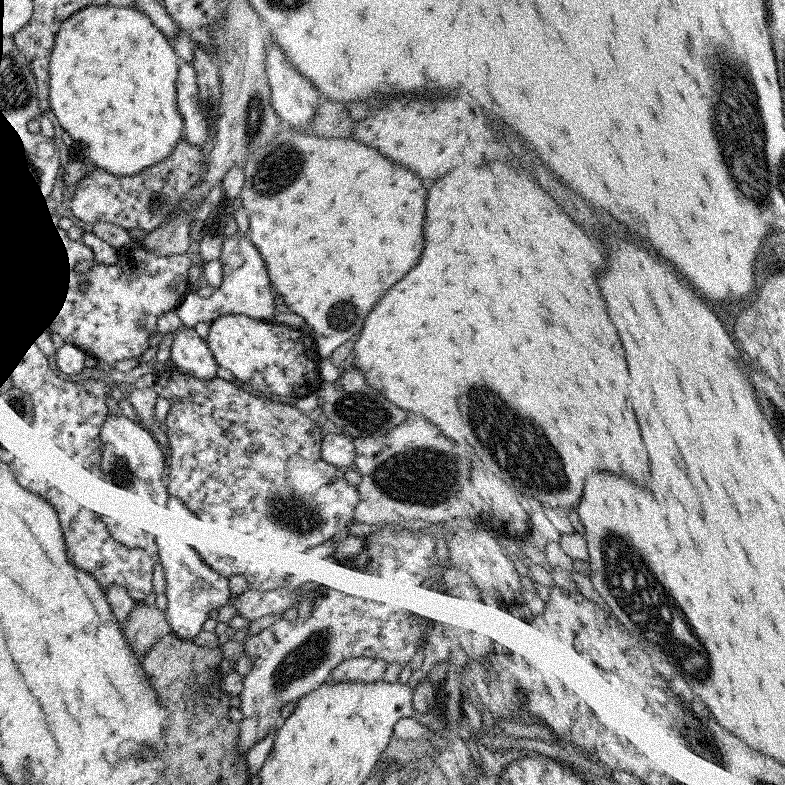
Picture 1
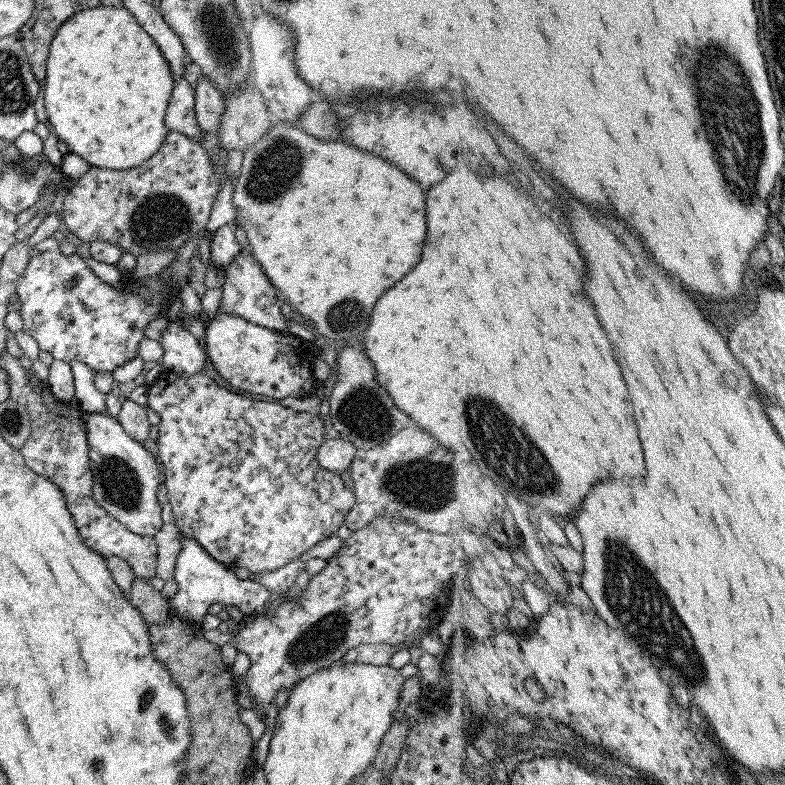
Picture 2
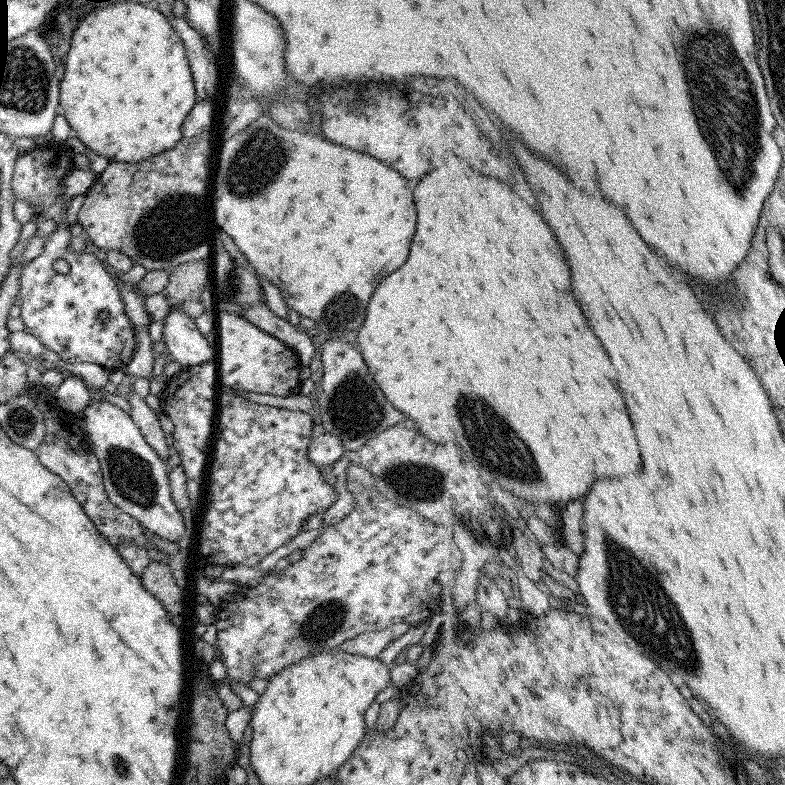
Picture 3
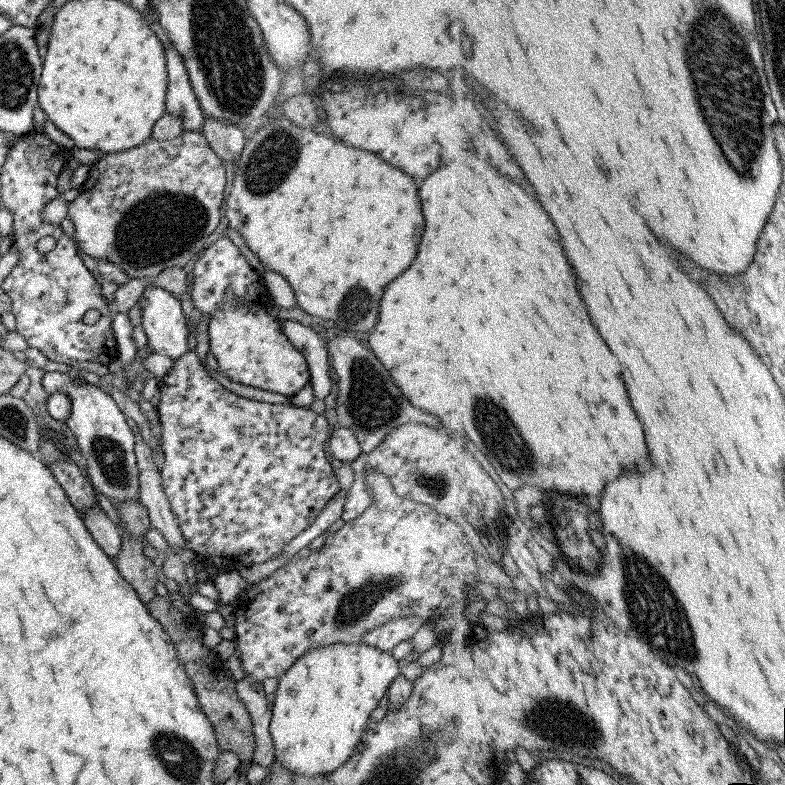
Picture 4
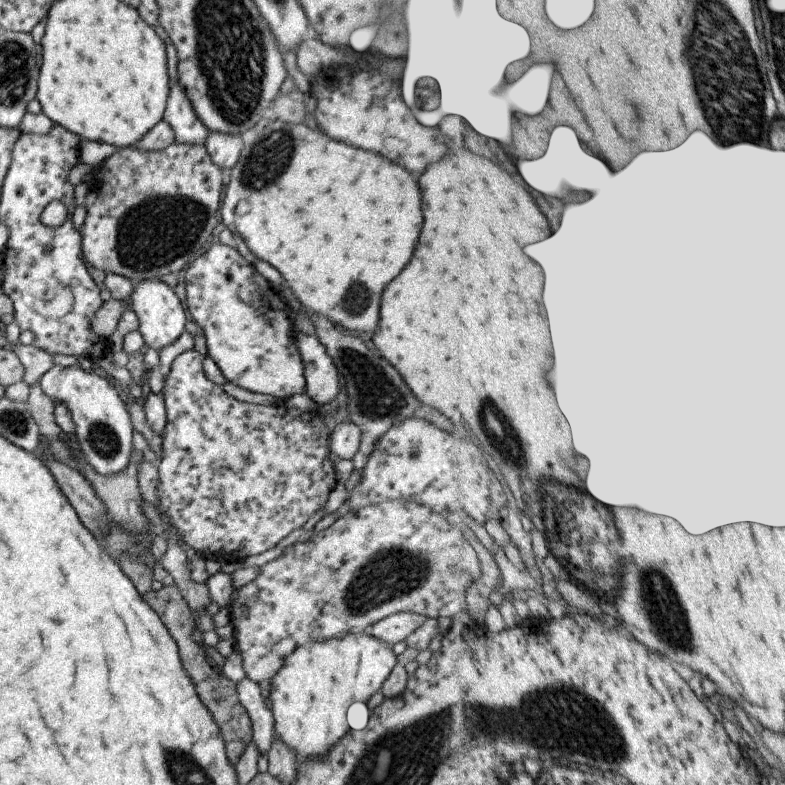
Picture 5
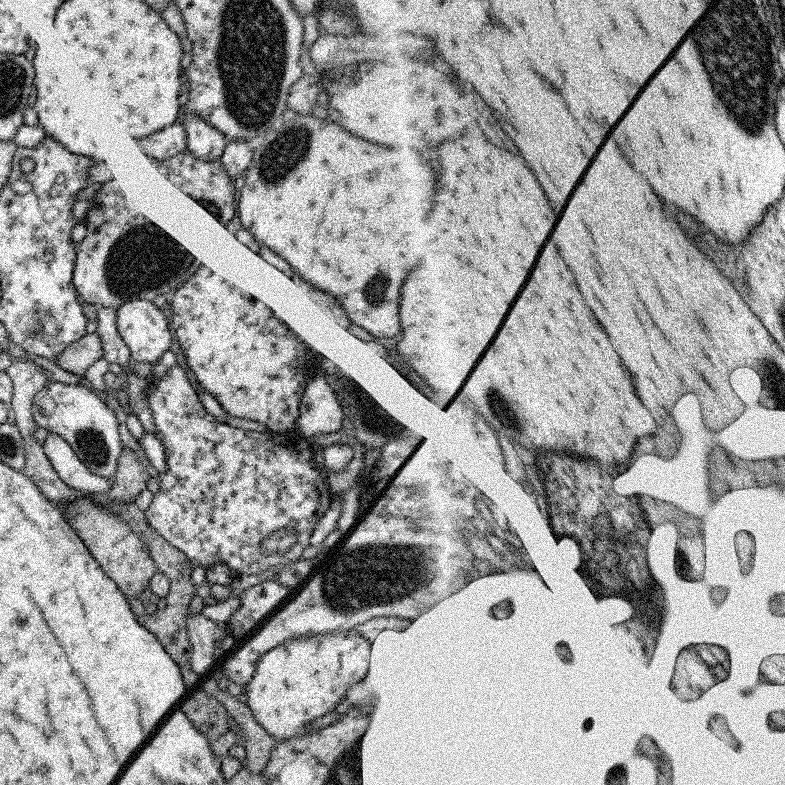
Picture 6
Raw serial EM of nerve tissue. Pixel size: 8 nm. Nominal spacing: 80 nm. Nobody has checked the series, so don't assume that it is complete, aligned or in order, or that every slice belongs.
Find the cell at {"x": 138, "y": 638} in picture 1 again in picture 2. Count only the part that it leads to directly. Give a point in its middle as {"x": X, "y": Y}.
{"x": 152, "y": 606}

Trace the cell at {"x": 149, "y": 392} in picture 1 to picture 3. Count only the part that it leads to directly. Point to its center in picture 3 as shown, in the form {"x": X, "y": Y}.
{"x": 144, "y": 417}

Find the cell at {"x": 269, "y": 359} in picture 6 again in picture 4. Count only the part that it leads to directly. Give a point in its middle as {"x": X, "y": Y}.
{"x": 247, "y": 341}

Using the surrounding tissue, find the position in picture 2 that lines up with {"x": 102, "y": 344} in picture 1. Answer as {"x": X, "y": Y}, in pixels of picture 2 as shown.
{"x": 96, "y": 357}

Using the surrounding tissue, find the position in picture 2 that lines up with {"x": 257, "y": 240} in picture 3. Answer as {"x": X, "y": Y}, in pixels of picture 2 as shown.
{"x": 270, "y": 241}

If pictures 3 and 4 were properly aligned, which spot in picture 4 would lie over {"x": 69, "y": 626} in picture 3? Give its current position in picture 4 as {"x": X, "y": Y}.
{"x": 52, "y": 625}

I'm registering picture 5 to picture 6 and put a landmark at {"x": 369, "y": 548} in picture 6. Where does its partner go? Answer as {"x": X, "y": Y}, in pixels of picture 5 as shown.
{"x": 390, "y": 537}

